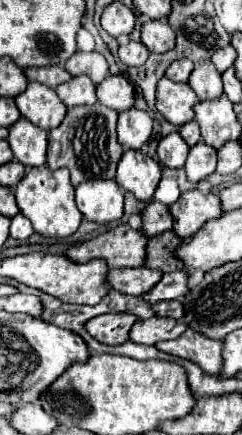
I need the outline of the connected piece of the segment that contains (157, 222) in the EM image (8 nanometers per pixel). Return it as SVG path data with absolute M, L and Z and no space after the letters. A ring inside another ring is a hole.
M155 200L147 204L147 208L141 212L141 218L143 218L141 232L147 238L155 236L155 234L161 234L161 232L167 232L173 226L171 216L169 216L169 208L161 202L155 202Z

